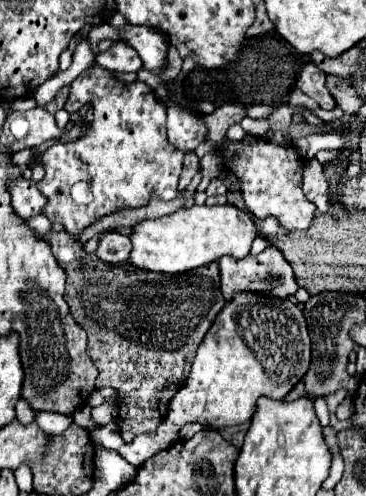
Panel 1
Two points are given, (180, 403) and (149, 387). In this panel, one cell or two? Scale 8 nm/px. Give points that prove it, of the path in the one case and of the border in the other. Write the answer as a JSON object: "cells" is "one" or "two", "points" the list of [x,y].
{"cells":"two","points":[[133,440],[138,435],[156,432],[164,417],[169,413],[171,398],[187,381],[188,373],[197,351]]}

